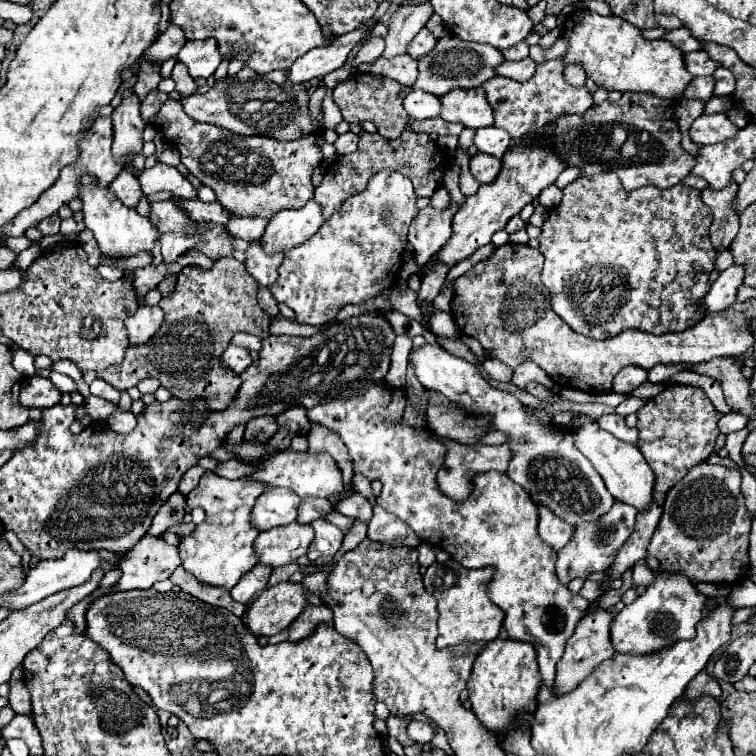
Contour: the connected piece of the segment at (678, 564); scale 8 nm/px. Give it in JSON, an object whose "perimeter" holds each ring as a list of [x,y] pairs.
{"perimeter":[[[699,463],[695,465],[683,481],[669,489],[665,499],[665,509],[657,531],[647,547],[647,555],[659,559],[661,573],[683,573],[691,581],[727,585],[735,583],[749,573],[749,533],[751,533],[751,513],[745,507],[745,497],[741,493],[741,473],[737,469],[727,469],[723,465]]]}

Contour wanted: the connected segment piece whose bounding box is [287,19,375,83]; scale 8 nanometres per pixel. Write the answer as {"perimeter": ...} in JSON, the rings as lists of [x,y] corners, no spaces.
{"perimeter":[[[369,19],[365,21],[359,29],[343,35],[343,37],[337,37],[331,45],[327,47],[315,47],[311,51],[307,51],[303,57],[299,57],[293,67],[289,69],[287,73],[287,81],[291,83],[305,83],[305,81],[311,81],[311,79],[319,79],[339,67],[343,67],[349,51],[353,49],[353,45],[363,37],[363,29],[365,25],[373,25],[375,21]]]}

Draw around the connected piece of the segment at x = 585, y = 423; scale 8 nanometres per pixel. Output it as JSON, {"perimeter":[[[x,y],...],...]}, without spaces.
{"perimeter":[[[591,417],[577,419],[573,425],[577,425],[575,427],[575,445],[579,445],[579,451],[593,463],[597,473],[603,477],[609,493],[617,501],[633,505],[637,511],[647,509],[647,505],[651,505],[651,493],[653,493],[653,485],[655,485],[653,477],[655,475],[653,475],[651,467],[647,465],[647,461],[641,457],[639,447],[633,443],[619,441],[611,433],[599,429],[595,419],[591,419]]]}

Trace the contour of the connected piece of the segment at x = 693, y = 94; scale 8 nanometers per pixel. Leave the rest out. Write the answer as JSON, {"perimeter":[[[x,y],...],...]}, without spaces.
{"perimeter":[[[695,77],[691,85],[687,85],[687,93],[683,93],[683,97],[709,101],[713,97],[713,85],[715,85],[713,77]]]}

